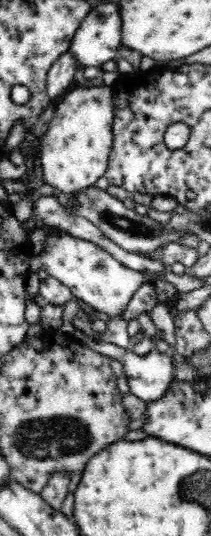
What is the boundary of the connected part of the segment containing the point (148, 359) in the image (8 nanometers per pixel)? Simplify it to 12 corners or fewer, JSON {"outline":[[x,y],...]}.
{"outline":[[76,329],[71,337],[102,357],[117,358],[129,392],[157,400],[174,380],[172,354],[140,356]]}

